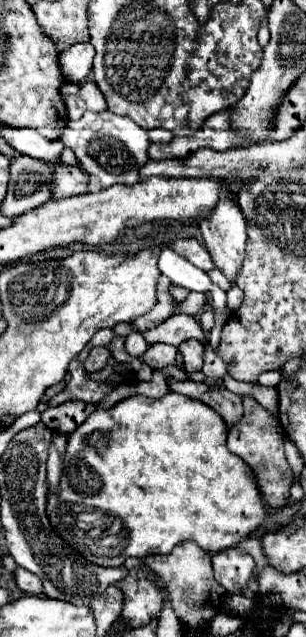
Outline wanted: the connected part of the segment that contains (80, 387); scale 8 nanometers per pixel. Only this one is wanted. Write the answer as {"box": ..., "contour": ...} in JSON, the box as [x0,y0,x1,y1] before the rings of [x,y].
{"box":[53,358,115,405],"contour":[[[77,358],[70,362],[67,371],[71,376],[71,381],[57,397],[53,397],[53,405],[63,403],[63,401],[71,401],[71,399],[81,399],[87,403],[99,403],[109,391],[115,389],[107,383],[95,383],[95,381],[87,379],[83,364]]]}

